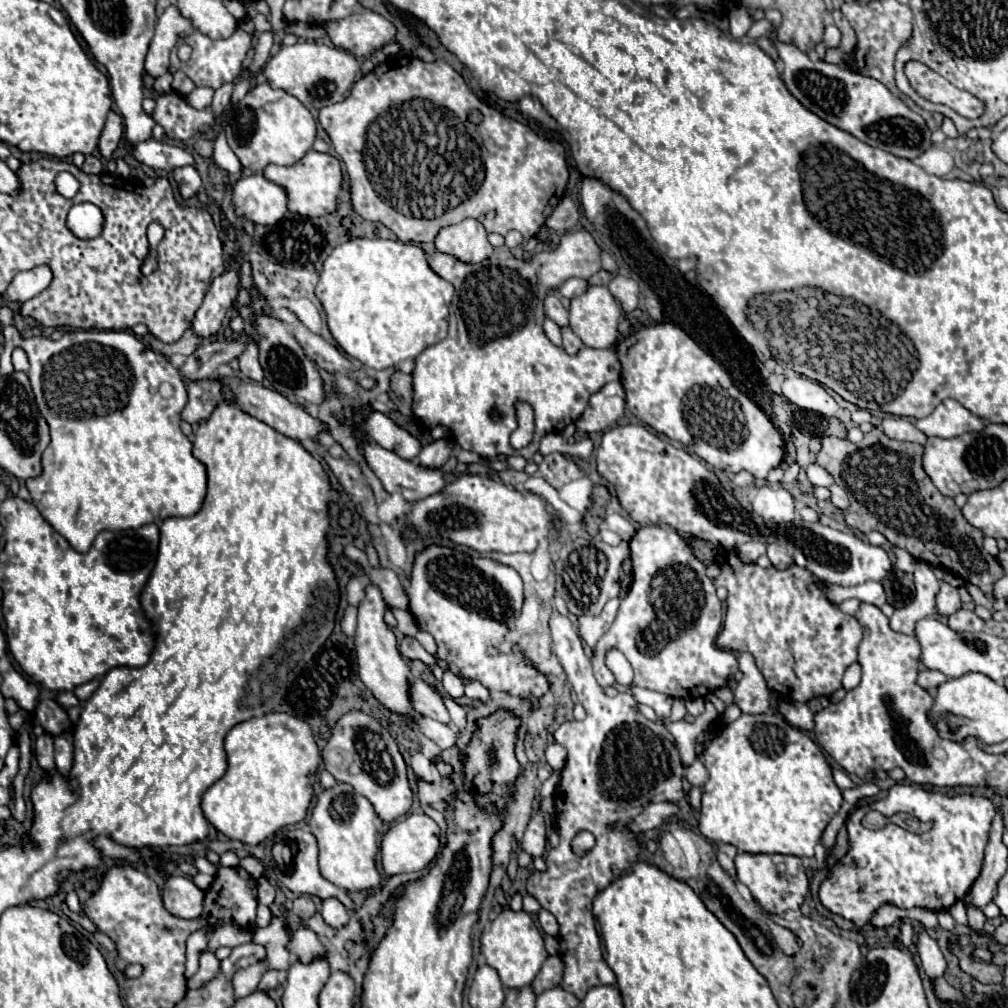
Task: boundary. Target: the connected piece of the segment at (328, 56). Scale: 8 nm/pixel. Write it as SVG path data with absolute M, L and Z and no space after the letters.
M308 41L294 43L290 47L282 45L278 49L278 53L268 59L268 63L264 65L262 71L268 77L270 87L282 89L282 91L294 95L310 109L312 107L320 109L320 107L338 103L340 99L346 99L350 95L354 81L362 77L360 63L356 61L356 57L352 53L338 49L338 47L328 47L328 45L308 43Z

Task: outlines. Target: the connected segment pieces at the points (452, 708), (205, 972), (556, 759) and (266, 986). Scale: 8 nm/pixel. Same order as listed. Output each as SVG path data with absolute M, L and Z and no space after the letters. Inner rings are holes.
M450 696L442 697L444 704L446 705L452 722L460 731L464 731L464 727L467 724L467 711L464 707L457 704Z
M200 951L200 971L189 979L187 982L187 987L190 989L198 989L202 983L206 983L208 979L212 979L218 971L218 965L220 961L216 959L216 955L212 951Z
M556 743L546 747L546 761L552 769L562 769L564 767L564 747L556 747Z
M266 971L262 981L260 981L260 991L270 991L286 983L286 973L284 971Z

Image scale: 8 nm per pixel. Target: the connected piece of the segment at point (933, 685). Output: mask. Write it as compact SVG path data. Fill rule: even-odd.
M922 669L920 670L920 675L918 675L918 683L928 691L928 693L932 693L932 691L936 691L942 683L946 683L948 681L948 677L944 675L944 673L940 673L940 671L932 671L932 669Z

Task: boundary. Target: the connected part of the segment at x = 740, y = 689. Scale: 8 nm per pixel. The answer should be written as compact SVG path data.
M740 653L738 655L740 671L744 673L742 681L734 689L734 703L740 707L742 713L758 715L770 709L768 705L768 687L764 683L764 677L760 675L752 655Z

